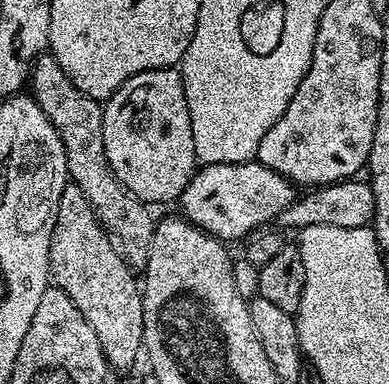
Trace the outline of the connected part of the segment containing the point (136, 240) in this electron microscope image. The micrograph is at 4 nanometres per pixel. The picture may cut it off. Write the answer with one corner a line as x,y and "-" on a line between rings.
50,53
37,57
32,65
30,76
30,94
36,104
46,113
50,125
58,129
58,137
62,137
62,145
66,149
66,165
71,186
82,189
86,201
90,201
96,220
104,226
104,232
112,240
116,250
124,256
124,260
133,269
143,269
148,265
148,254
156,236
157,220
152,219
149,204
143,203
118,177
114,177
114,169
110,169
110,161
106,157
106,145
102,137
104,124
104,108
101,100
92,99
66,73
62,65

